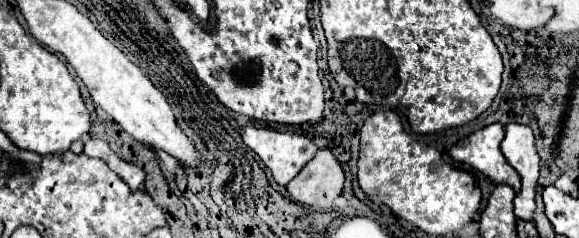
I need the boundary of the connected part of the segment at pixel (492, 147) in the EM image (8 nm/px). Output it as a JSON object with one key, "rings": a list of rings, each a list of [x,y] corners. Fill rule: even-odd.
{"rings":[[[499,123],[487,125],[475,133],[471,133],[467,139],[459,141],[451,147],[449,155],[459,161],[467,163],[473,169],[487,175],[493,183],[507,183],[517,193],[521,189],[521,177],[515,173],[515,169],[507,163],[507,159],[501,153],[501,141],[503,141],[505,127]]]}

